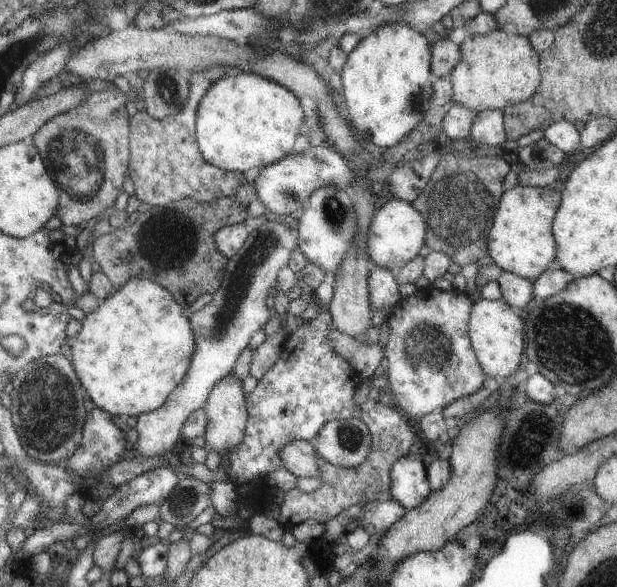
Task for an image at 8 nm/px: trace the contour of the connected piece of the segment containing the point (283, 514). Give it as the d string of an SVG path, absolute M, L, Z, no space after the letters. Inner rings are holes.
M366 399L360 405L357 416L371 434L370 454L357 467L343 467L330 464L323 458L318 459L320 468L320 486L313 492L302 492L298 487L285 491L283 502L280 504L279 524L284 530L289 530L298 523L304 523L308 518L323 524L338 516L340 512L352 505L361 505L367 501L385 501L392 499L390 488L390 469L400 458L409 454L414 442L415 431L410 429L410 423L394 409L390 401L381 402Z

